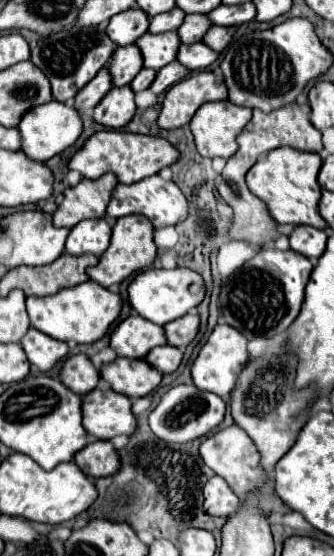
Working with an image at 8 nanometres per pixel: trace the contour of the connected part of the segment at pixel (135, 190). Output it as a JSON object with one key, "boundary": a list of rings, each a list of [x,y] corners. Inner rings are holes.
{"boundary":[[[152,175],[152,177],[146,177],[144,181],[132,183],[132,185],[120,183],[108,205],[108,215],[116,217],[116,219],[126,217],[126,215],[144,215],[152,221],[152,225],[156,229],[160,229],[166,225],[182,223],[188,217],[188,201],[174,181],[164,181],[160,175]]]}

